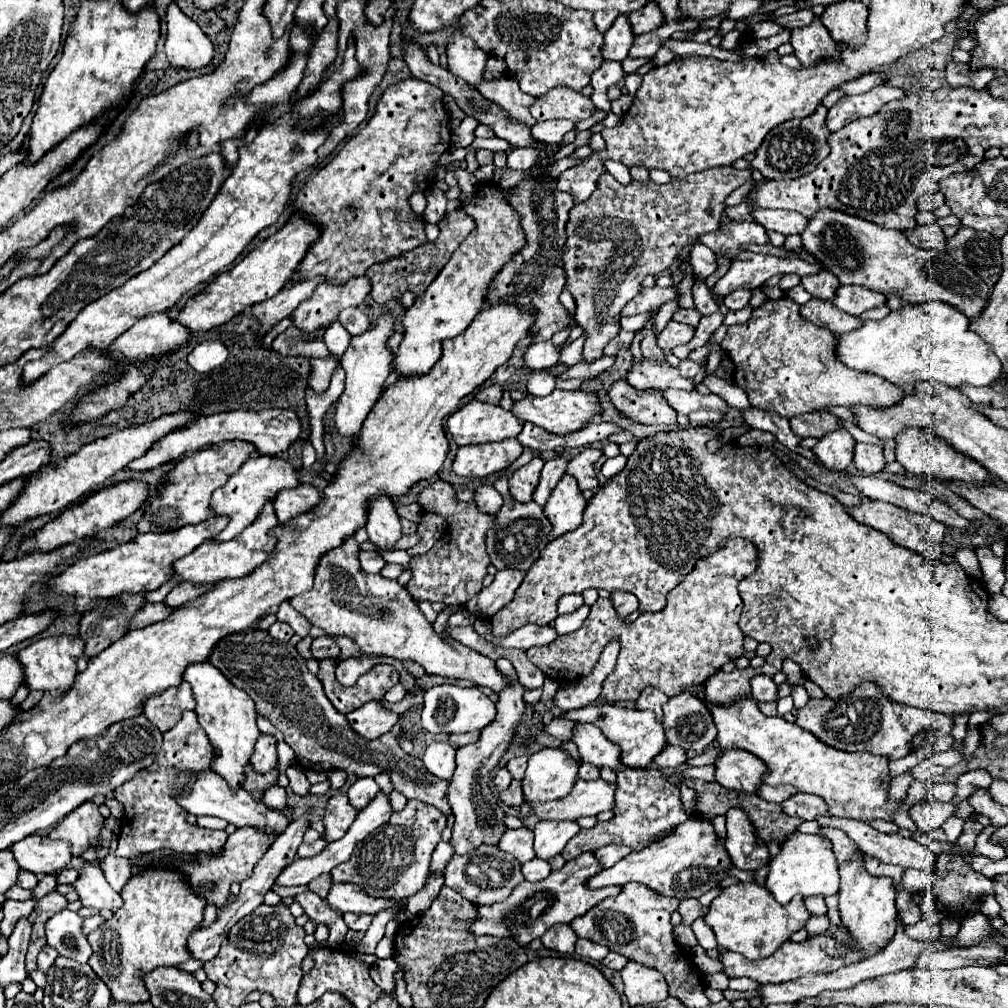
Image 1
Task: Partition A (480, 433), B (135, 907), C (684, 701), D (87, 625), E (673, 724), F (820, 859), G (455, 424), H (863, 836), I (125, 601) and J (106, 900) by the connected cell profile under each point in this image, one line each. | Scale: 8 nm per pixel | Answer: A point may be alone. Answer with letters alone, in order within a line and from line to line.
A G
B
C E
D I
F
H
J

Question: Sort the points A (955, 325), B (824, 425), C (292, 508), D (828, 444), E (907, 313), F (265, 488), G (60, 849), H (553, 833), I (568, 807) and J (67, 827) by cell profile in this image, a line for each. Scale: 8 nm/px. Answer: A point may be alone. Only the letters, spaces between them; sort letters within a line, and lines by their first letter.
A E
B
C
D
F
G
H
I
J

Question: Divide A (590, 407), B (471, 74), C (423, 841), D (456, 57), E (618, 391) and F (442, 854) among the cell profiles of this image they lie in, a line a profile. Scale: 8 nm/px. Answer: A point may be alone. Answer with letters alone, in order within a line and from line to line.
A
B D
C
E
F

